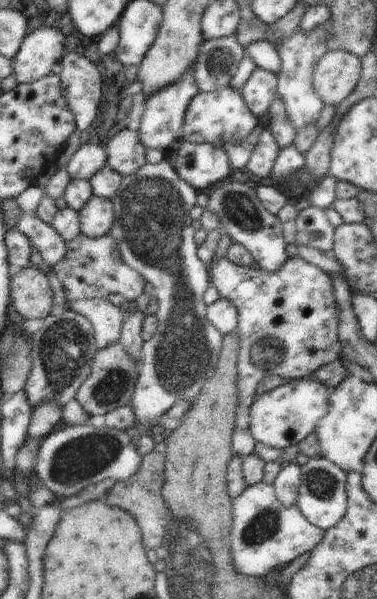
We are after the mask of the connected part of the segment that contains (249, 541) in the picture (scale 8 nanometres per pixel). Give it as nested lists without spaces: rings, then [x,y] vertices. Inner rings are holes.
[[[263,481],[247,487],[238,497],[232,500],[231,552],[233,566],[247,576],[261,579],[270,576],[277,568],[282,570],[314,549],[325,534],[325,529],[312,525],[296,504],[282,505],[275,496],[273,484]]]

